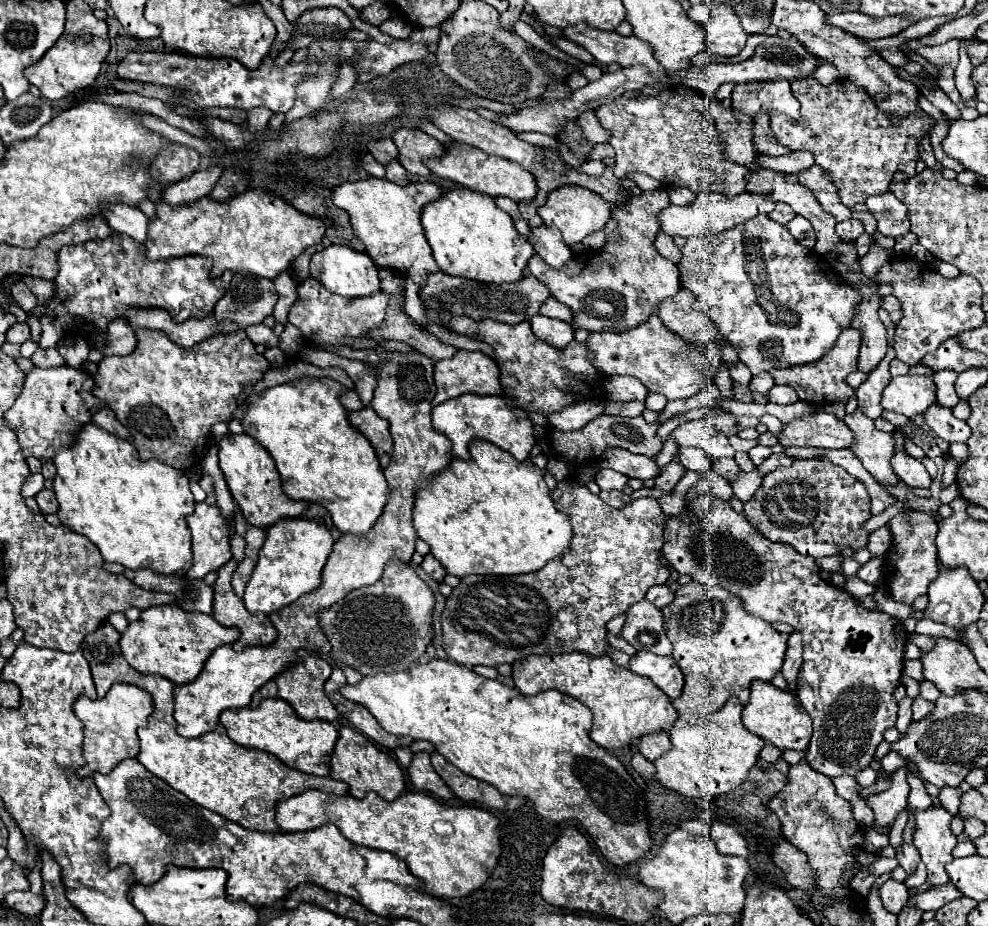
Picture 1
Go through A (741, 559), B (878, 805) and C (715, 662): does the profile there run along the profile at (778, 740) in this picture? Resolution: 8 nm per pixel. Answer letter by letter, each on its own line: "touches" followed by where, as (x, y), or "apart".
A: touches (810, 718)
B: apart
C: touches (750, 687)

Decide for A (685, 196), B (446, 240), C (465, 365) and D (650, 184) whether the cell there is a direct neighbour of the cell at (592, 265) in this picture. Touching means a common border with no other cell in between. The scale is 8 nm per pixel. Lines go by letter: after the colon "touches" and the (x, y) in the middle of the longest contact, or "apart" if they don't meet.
A: touches (668, 196)
B: touches (528, 261)
C: apart
D: touches (653, 190)

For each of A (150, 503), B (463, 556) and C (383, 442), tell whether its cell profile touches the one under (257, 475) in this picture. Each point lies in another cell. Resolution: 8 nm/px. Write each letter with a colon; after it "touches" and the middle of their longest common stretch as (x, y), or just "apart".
A: apart
B: apart
C: apart

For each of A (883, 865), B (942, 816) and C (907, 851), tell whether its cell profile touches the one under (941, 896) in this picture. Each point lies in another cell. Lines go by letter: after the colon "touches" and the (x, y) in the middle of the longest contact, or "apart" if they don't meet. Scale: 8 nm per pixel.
A: apart
B: touches (940, 884)
C: apart

